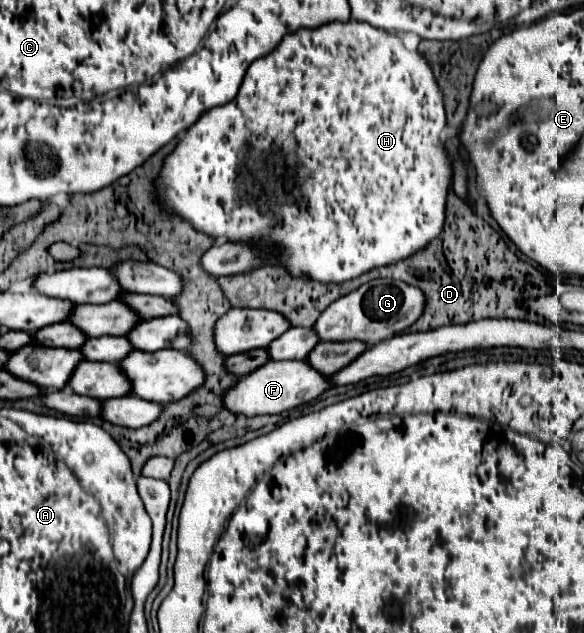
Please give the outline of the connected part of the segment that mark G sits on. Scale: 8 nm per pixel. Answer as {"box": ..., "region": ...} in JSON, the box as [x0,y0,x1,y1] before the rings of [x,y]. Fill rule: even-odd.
{"box":[314,280,426,344],"region":[[[370,280],[356,288],[354,292],[338,298],[314,324],[320,340],[342,342],[342,340],[362,340],[366,344],[378,344],[388,336],[396,336],[402,330],[410,328],[424,310],[426,296],[422,296],[420,288],[406,284],[402,280]]]}

